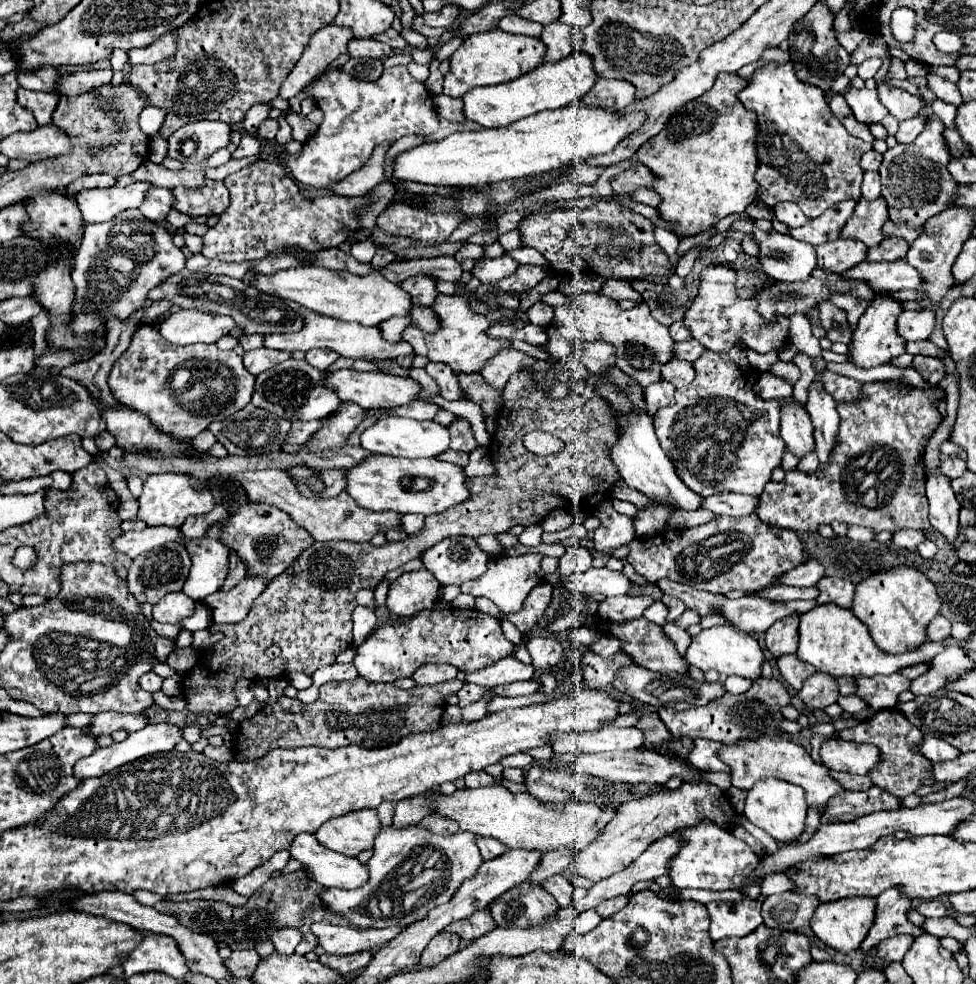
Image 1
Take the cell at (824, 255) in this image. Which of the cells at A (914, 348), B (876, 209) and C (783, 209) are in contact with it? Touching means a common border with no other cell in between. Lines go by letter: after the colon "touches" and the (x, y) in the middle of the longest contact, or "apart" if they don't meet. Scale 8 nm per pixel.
A: apart
B: touches (854, 240)
C: apart

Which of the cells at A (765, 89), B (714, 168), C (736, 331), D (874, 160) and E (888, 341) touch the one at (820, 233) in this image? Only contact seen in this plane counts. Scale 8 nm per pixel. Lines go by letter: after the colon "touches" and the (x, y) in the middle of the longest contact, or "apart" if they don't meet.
A: touches (831, 205)
B: apart
C: apart
D: apart
E: apart

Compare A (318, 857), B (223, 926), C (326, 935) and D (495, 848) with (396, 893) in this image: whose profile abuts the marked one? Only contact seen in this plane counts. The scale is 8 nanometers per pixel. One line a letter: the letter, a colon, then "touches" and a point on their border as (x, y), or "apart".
A: touches (351, 888)
B: touches (318, 897)
C: touches (377, 928)
D: touches (478, 849)

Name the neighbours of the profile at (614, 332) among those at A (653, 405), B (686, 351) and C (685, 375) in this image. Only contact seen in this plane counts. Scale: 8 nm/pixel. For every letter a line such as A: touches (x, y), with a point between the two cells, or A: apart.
A: touches (651, 383)
B: touches (670, 349)
C: touches (663, 365)

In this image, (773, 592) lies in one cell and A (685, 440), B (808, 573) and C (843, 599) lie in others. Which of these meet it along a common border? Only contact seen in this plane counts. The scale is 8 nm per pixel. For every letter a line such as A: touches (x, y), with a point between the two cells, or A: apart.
A: apart
B: touches (794, 586)
C: touches (819, 592)

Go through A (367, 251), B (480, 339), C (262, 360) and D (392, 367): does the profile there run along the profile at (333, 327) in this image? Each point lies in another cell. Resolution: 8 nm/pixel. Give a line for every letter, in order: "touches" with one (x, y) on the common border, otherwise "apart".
A: apart
B: touches (409, 344)
C: touches (277, 349)
D: touches (383, 358)

